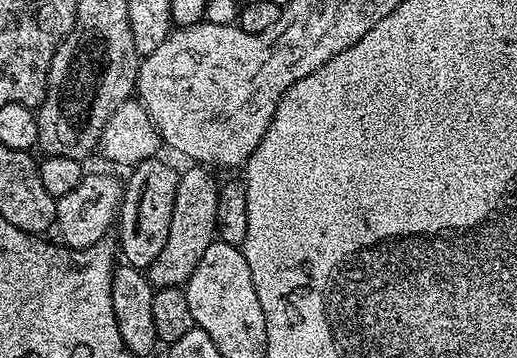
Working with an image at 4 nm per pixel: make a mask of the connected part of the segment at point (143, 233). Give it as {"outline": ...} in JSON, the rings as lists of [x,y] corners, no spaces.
{"outline":[[[151,157],[130,170],[131,178],[125,181],[123,204],[119,207],[117,231],[122,260],[135,269],[146,270],[168,242],[169,223],[173,219],[173,199],[177,195],[179,173],[163,159]]]}

